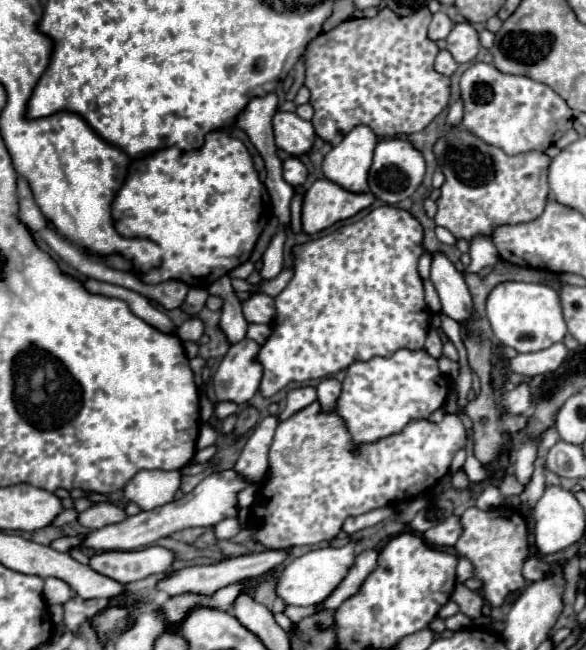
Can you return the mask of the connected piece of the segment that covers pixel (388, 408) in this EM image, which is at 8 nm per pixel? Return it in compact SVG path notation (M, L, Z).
M401 349L391 357L373 357L369 361L353 363L347 369L335 413L345 419L355 443L377 441L399 433L409 421L427 419L443 405L447 387L447 379L437 367L437 359L427 351Z

